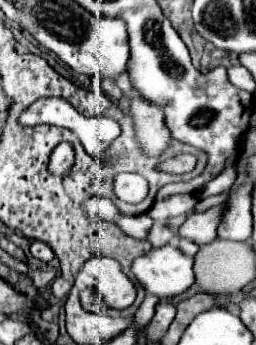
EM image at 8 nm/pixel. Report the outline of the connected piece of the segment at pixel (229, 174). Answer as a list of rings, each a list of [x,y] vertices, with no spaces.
[[[235,165],[223,169],[223,173],[219,173],[213,181],[209,181],[209,183],[205,185],[205,189],[199,193],[199,199],[211,197],[211,195],[219,195],[219,193],[223,193],[223,191],[229,191],[231,185],[235,183],[235,177],[237,177]]]

